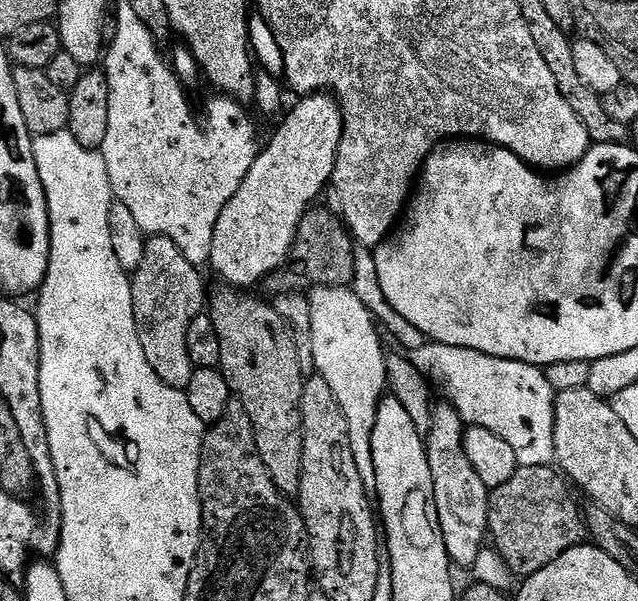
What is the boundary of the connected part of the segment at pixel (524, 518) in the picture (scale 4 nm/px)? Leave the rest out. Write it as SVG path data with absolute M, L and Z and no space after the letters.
M541 465L518 468L508 483L500 483L500 487L492 490L488 537L515 578L536 575L552 559L560 559L564 551L583 544L587 536L584 513L580 505L578 509L569 488L567 478L557 468Z

